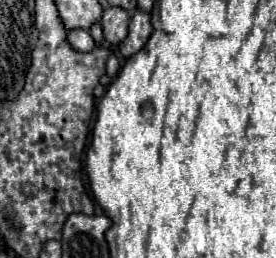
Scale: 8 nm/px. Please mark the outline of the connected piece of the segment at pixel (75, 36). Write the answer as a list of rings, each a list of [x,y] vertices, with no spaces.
[[[82,28],[70,30],[68,32],[68,40],[70,40],[72,48],[76,48],[80,52],[90,52],[96,46],[94,40],[92,40],[92,36],[90,36],[90,32],[88,30],[82,30]]]

